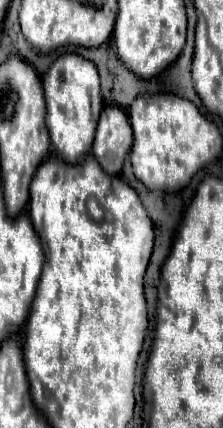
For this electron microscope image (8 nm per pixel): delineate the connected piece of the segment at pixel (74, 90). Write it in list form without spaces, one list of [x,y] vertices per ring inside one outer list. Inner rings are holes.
[[[68,52],[60,56],[50,70],[42,76],[44,94],[46,94],[46,126],[50,130],[50,140],[56,152],[70,164],[76,164],[82,156],[86,156],[92,148],[98,116],[102,110],[102,96],[100,96],[100,78],[96,64]]]

